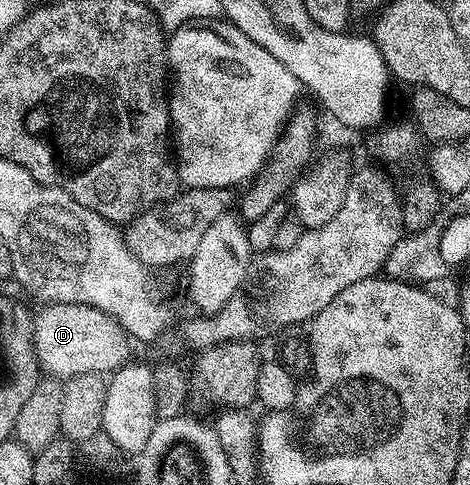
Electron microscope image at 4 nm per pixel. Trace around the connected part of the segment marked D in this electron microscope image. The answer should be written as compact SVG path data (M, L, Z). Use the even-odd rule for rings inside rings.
M48 303L33 319L31 341L35 346L35 360L48 376L59 381L77 377L81 373L114 373L128 362L132 344L123 326L109 313L89 305Z

